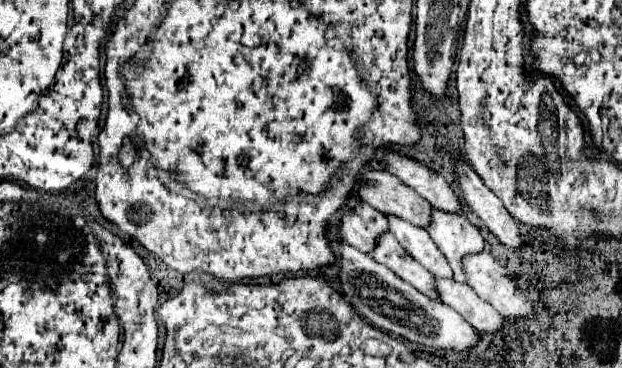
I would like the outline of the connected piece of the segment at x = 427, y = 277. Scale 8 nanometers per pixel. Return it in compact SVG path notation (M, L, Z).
M384 233L378 239L376 249L370 255L372 255L372 259L376 259L378 263L382 263L388 269L392 269L402 281L410 283L420 293L424 293L426 297L430 297L434 301L436 299L440 301L440 297L436 293L436 277L432 273L428 273L428 269L420 267L418 261L414 261L408 255L392 233Z

